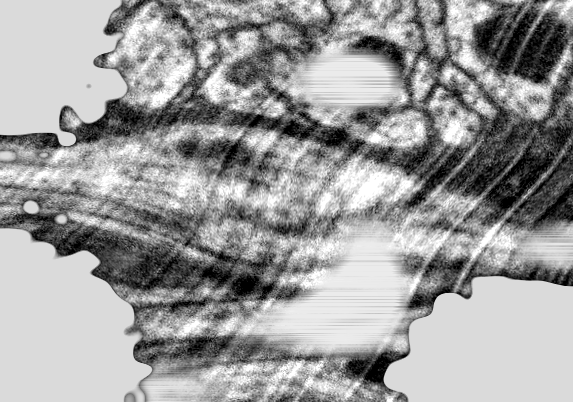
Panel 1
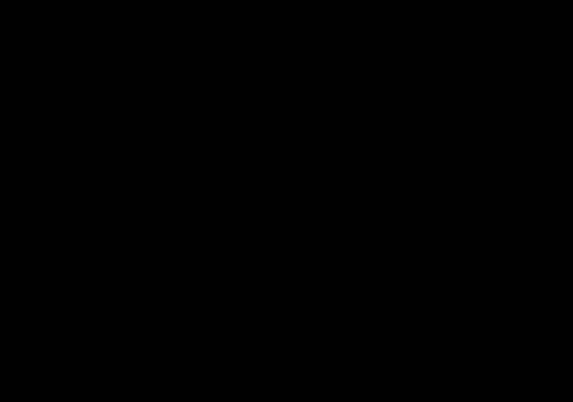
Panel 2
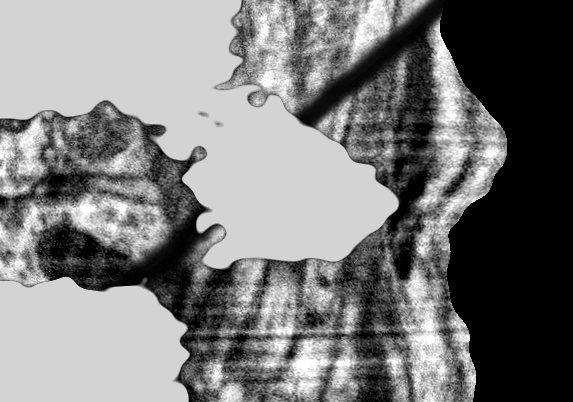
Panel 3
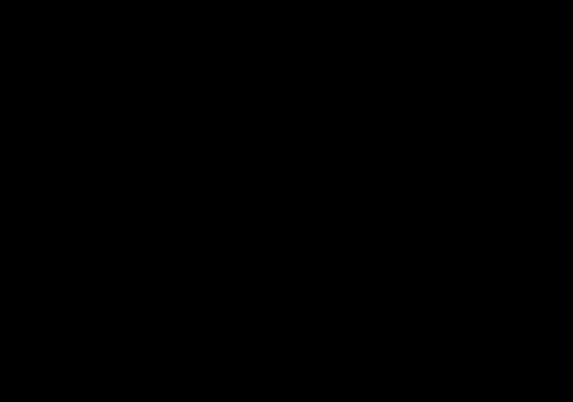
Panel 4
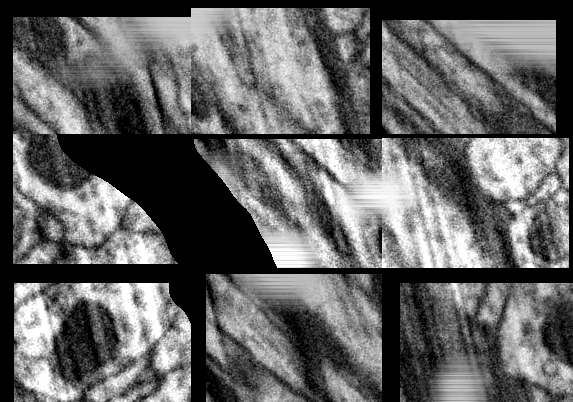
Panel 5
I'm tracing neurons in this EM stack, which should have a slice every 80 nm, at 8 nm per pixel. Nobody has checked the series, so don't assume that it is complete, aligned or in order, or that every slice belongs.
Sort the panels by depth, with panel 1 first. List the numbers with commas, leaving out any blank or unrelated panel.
1, 5, 3

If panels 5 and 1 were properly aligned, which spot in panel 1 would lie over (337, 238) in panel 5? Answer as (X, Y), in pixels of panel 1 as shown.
(326, 400)

